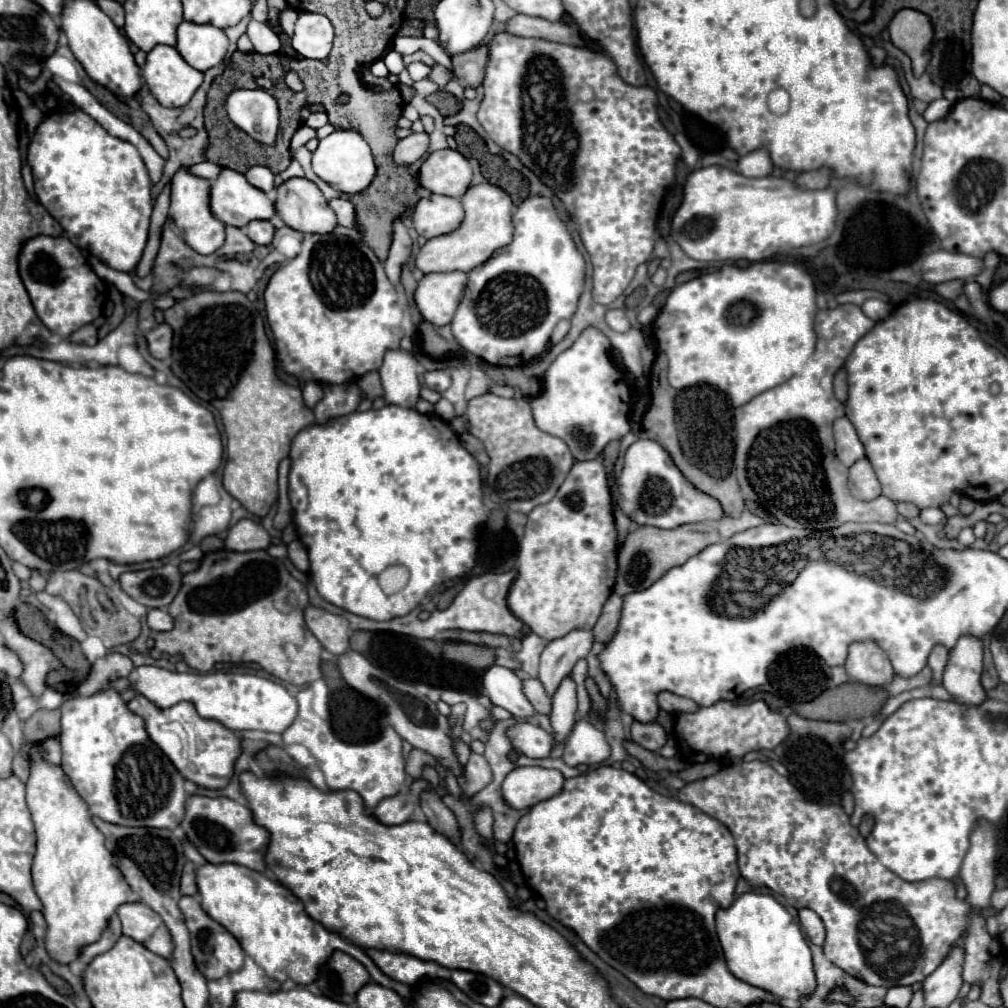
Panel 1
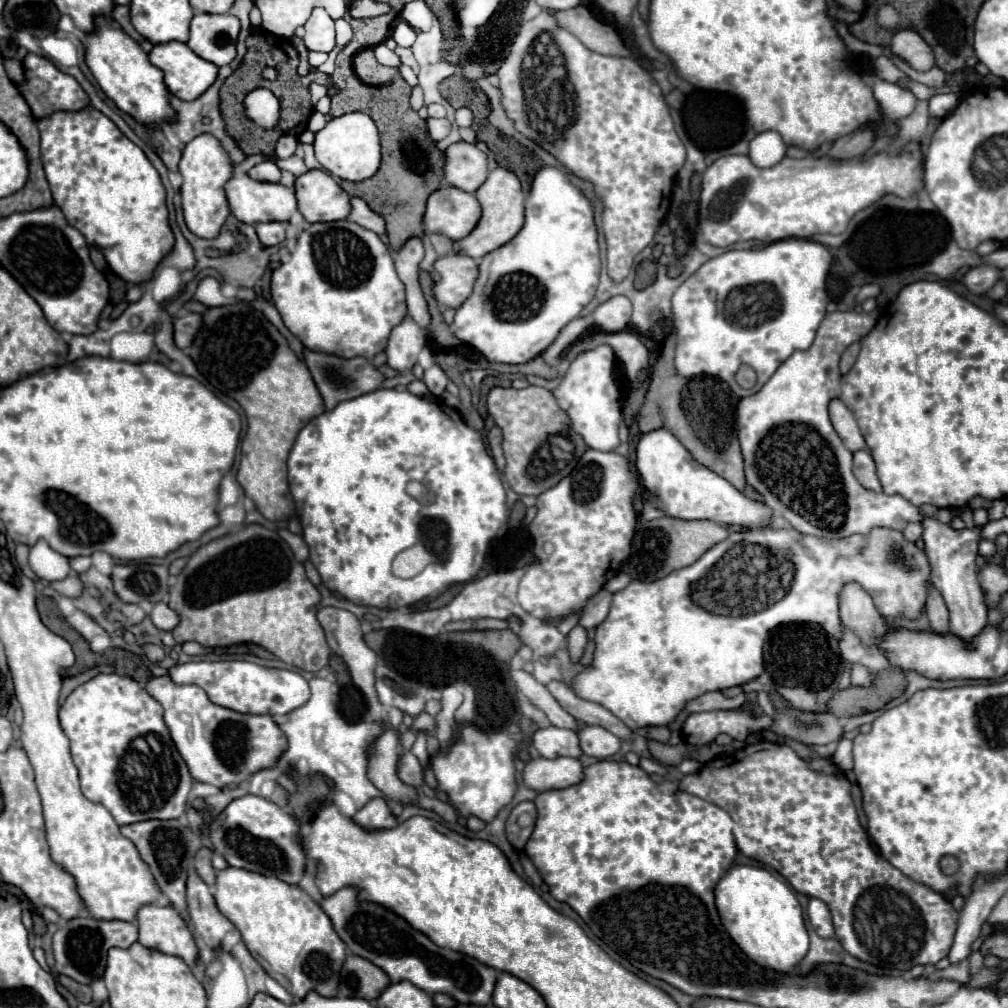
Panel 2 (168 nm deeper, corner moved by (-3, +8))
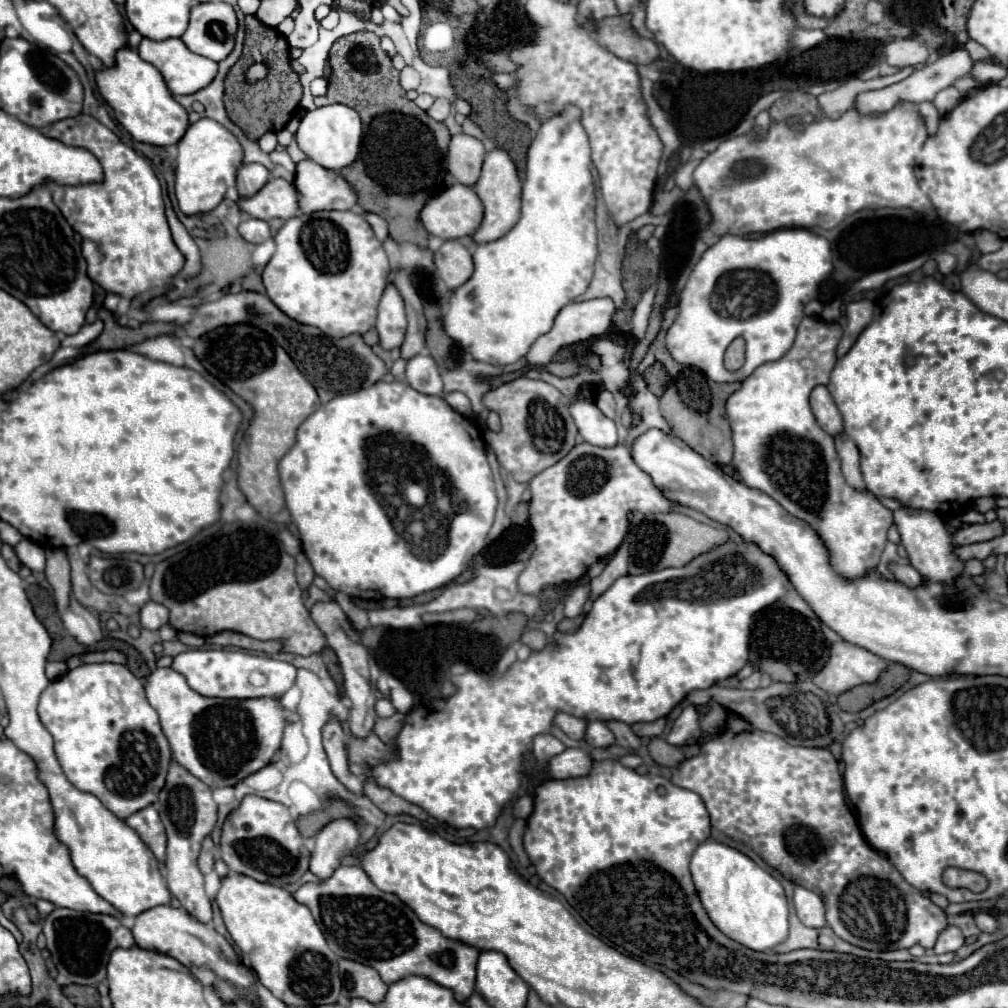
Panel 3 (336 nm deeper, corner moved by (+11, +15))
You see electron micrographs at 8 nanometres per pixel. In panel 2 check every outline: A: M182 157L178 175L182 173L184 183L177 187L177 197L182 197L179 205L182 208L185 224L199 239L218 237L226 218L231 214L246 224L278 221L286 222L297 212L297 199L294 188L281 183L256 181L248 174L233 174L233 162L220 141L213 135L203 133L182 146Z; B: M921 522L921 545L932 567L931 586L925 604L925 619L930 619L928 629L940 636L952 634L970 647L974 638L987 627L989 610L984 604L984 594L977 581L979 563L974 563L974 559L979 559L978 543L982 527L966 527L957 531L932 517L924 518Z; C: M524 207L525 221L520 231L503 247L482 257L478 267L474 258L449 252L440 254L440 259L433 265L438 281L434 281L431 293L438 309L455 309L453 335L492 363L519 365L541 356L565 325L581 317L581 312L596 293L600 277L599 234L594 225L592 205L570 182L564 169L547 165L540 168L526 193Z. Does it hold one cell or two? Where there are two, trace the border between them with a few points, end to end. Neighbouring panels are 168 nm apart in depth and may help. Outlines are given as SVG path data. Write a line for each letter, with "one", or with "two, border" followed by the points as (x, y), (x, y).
A: two, border (233, 174), (223, 186), (231, 213)
B: two, border (931, 586), (939, 593), (947, 607), (949, 633)
C: two, border (478, 267), (471, 293), (455, 309)

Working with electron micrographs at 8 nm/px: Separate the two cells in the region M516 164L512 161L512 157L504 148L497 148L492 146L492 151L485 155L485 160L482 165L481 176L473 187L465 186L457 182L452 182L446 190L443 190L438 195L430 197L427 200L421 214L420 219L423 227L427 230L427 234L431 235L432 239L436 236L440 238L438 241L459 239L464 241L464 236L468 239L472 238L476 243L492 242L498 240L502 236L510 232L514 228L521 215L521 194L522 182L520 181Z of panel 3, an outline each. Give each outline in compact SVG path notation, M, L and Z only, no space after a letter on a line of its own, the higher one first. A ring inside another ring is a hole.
M492 146L492 151L485 155L481 176L473 186L474 192L480 197L485 208L482 225L472 235L472 239L476 243L482 244L482 242L498 240L510 232L511 228L514 228L519 222L522 194L520 178L516 164L512 161L508 151Z
M452 182L449 188L427 200L427 204L420 214L420 219L427 234L431 235L432 239L438 236L440 242L451 239L464 241L464 236L468 236L468 239L472 238L474 232L482 225L484 209L482 200L474 192L473 187Z

